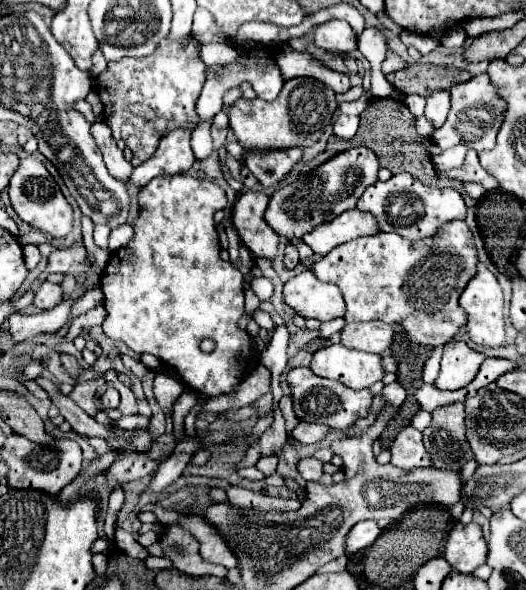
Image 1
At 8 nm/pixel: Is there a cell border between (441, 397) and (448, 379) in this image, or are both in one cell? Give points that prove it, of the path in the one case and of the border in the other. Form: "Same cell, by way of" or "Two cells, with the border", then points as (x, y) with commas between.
Two cells, with the border (434, 384), (438, 389), (441, 389), (442, 391), (455, 391), (456, 389), (462, 389), (462, 387), (466, 387), (466, 385), (469, 385), (472, 382)

